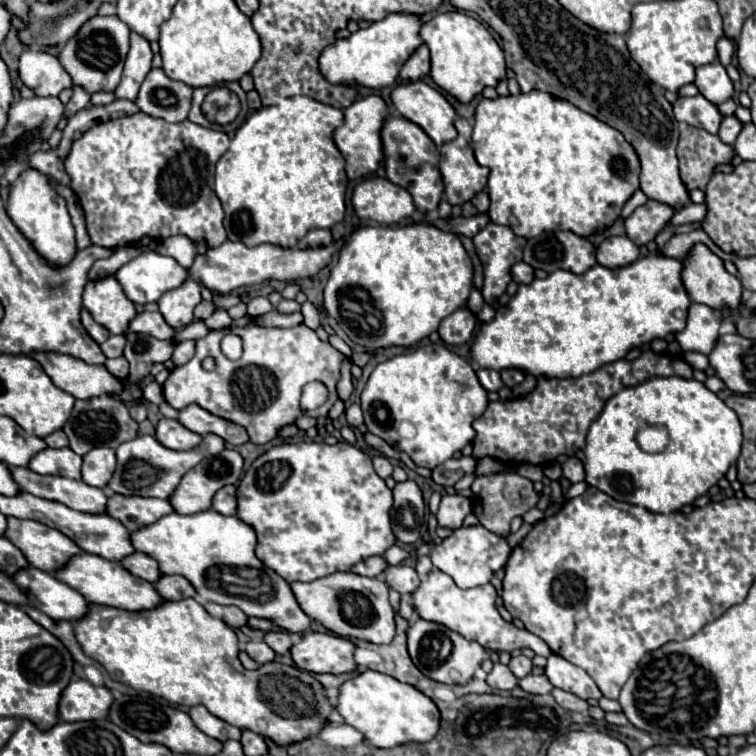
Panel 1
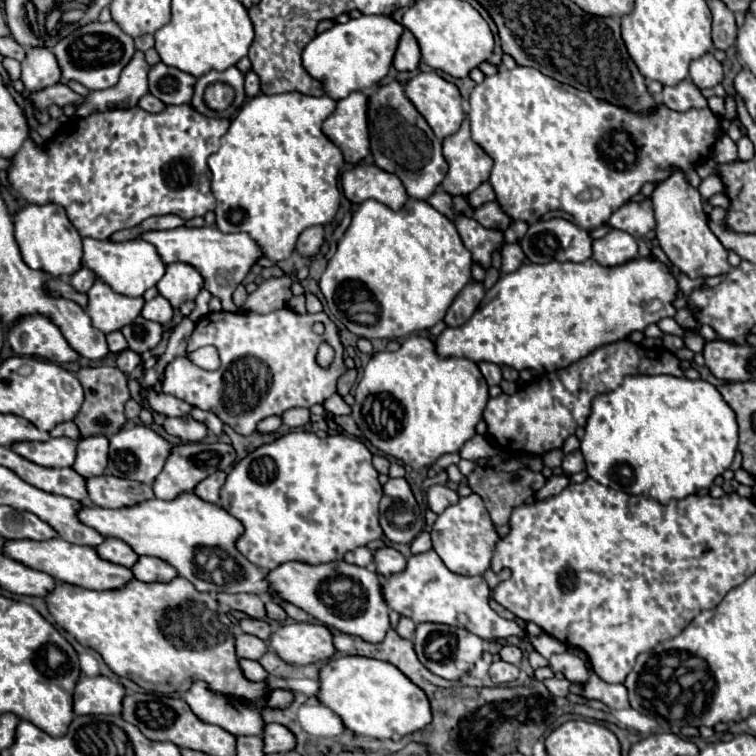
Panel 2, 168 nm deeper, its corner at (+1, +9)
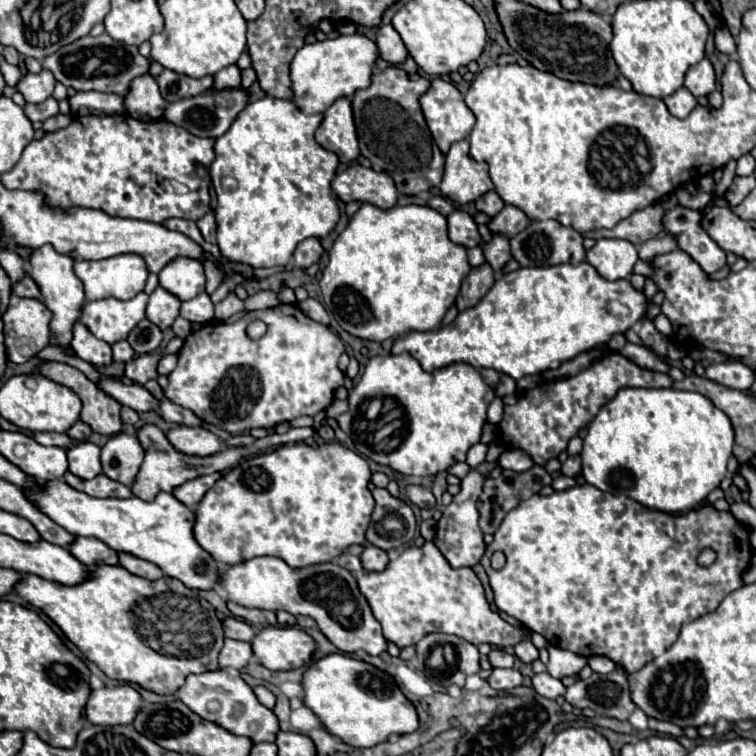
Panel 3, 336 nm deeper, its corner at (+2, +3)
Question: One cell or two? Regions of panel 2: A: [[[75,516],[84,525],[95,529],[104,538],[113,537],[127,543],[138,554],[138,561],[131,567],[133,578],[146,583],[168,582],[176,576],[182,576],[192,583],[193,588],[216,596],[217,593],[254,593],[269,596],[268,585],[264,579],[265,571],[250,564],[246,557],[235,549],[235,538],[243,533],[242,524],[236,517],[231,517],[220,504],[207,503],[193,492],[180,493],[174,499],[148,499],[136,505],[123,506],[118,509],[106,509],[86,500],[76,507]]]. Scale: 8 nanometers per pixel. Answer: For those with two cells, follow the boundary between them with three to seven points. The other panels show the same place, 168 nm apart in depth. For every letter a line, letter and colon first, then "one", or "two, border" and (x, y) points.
A: two, border (139, 556), (142, 554), (157, 556), (168, 563), (179, 575)

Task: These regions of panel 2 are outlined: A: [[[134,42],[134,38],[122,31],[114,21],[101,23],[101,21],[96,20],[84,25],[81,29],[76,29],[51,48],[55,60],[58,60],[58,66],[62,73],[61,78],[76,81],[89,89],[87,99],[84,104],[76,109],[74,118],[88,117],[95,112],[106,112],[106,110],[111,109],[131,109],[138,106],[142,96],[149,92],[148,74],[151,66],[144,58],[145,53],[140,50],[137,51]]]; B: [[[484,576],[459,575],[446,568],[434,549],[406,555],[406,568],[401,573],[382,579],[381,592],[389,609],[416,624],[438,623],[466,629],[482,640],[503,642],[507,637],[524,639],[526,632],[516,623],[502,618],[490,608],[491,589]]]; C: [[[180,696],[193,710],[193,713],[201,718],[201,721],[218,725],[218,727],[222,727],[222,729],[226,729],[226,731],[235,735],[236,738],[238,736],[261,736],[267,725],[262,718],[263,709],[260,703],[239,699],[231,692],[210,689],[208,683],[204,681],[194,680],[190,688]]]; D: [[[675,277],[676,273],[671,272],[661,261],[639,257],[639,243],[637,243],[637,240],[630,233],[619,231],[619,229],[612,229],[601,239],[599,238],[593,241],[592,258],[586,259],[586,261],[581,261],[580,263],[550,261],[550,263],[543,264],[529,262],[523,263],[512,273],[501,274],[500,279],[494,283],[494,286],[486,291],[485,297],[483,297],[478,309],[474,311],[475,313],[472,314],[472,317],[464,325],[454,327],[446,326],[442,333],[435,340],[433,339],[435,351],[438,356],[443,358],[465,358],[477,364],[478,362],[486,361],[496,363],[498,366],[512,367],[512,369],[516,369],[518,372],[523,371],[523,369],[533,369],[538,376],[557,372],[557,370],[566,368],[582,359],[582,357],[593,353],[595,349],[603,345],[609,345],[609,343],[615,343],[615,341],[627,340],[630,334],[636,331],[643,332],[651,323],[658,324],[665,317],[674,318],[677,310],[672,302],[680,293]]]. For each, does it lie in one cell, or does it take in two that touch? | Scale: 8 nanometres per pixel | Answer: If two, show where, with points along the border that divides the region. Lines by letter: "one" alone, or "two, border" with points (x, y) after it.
A: two, border (137, 51), (122, 69), (115, 84), (89, 92)
B: one
C: one
D: two, border (638, 256), (614, 266), (604, 266), (592, 258)

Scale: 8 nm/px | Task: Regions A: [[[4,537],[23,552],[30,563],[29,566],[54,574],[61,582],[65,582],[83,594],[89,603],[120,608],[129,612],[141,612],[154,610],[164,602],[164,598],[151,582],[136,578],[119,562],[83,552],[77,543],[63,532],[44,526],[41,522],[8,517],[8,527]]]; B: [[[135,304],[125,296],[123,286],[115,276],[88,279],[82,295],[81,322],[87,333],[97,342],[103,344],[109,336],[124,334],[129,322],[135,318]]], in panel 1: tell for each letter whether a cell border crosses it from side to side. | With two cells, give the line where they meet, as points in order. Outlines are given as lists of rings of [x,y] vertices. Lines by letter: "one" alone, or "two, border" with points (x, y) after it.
A: two, border (82, 552), (75, 555), (63, 569), (53, 573)
B: two, border (82, 309), (85, 308), (98, 323), (112, 334)

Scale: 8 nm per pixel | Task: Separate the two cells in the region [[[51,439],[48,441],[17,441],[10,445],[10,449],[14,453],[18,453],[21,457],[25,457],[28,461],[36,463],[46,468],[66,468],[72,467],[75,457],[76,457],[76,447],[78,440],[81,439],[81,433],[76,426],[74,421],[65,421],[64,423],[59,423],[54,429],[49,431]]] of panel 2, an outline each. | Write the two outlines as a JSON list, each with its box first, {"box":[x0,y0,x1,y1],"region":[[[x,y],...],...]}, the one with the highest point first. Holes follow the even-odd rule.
[{"box":[49,421,81,442],"region":[[[74,421],[59,423],[59,425],[49,431],[49,435],[51,435],[51,438],[69,437],[69,439],[73,439],[76,442],[81,439],[81,433]]]},{"box":[10,437,77,468],"region":[[[69,437],[51,438],[48,441],[17,441],[10,445],[14,453],[46,468],[72,467],[77,442]]]}]

